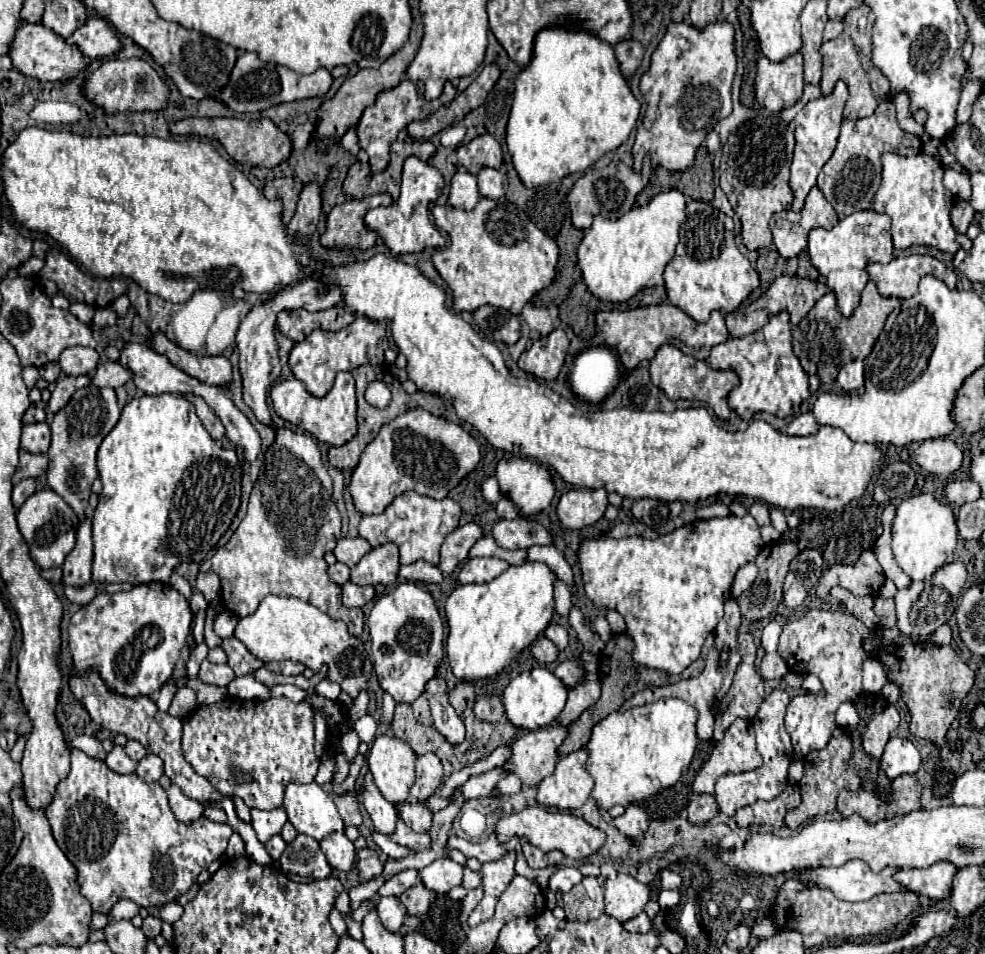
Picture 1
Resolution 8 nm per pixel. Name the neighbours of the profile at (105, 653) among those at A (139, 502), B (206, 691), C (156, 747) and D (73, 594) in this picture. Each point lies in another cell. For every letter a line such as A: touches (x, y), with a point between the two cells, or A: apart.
A: touches (150, 582)
B: apart
C: touches (109, 688)
D: touches (90, 601)

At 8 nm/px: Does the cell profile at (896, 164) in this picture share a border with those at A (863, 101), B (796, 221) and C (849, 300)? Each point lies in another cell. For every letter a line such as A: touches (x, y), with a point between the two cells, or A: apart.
A: apart
B: apart
C: touches (890, 225)

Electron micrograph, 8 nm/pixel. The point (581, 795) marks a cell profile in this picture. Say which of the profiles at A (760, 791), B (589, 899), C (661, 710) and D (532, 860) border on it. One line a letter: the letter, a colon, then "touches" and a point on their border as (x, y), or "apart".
A: apart
B: apart
C: touches (588, 772)
D: apart

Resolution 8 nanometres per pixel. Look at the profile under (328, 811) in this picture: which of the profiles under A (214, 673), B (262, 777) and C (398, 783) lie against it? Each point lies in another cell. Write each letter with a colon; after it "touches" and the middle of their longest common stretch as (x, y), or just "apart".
A: apart
B: touches (290, 783)
C: apart

